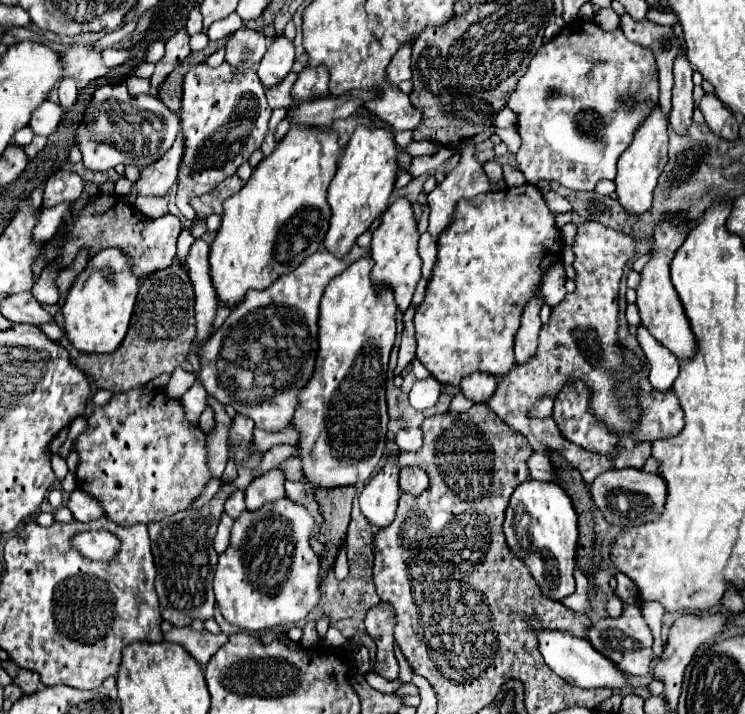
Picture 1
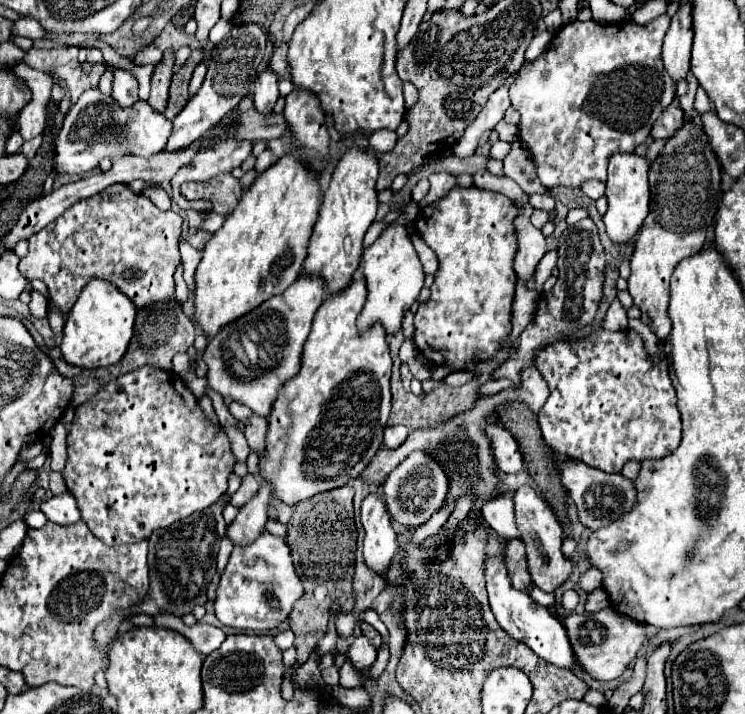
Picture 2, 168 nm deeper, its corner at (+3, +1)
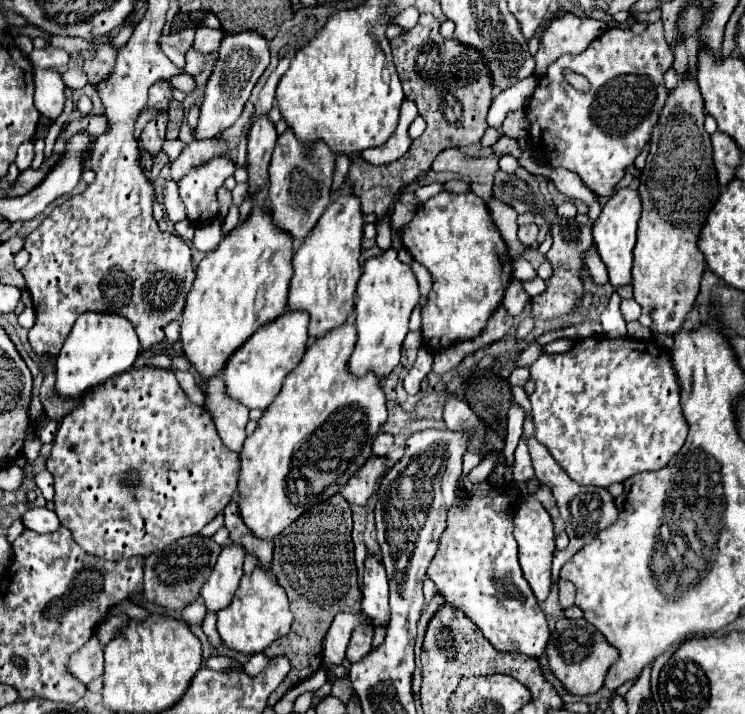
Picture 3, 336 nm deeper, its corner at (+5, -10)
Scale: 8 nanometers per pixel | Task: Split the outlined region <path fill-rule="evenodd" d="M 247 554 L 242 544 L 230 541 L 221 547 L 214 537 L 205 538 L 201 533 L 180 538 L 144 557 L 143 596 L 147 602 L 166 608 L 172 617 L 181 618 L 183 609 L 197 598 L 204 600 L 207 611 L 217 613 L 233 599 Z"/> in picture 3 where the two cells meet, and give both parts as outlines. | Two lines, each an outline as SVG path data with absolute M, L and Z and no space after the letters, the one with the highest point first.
M198 533L180 538L144 557L145 600L166 608L172 617L181 618L183 609L200 598L201 587L211 576L221 550L220 543L214 537L205 538Z
M230 541L222 546L211 576L201 587L200 598L207 611L217 613L230 604L244 575L243 562L247 554L242 544Z

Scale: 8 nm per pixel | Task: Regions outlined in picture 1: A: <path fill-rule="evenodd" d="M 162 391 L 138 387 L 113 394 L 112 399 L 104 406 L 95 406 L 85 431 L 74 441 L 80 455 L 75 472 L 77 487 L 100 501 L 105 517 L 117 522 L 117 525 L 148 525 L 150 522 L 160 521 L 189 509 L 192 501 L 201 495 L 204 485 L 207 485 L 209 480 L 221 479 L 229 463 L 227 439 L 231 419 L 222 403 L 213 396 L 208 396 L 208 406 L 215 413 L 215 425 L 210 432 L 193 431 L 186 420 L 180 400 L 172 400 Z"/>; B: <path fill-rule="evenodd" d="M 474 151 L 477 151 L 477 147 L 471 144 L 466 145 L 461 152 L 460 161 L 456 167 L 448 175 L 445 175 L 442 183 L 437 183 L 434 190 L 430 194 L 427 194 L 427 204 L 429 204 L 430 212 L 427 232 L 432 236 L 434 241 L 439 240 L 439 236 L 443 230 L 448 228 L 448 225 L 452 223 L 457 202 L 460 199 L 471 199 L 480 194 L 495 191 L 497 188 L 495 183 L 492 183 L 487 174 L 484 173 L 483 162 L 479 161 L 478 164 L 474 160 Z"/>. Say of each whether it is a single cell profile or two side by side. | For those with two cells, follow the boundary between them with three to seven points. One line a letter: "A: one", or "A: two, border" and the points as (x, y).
A: two, border (205, 433), (206, 464), (211, 478)
B: one

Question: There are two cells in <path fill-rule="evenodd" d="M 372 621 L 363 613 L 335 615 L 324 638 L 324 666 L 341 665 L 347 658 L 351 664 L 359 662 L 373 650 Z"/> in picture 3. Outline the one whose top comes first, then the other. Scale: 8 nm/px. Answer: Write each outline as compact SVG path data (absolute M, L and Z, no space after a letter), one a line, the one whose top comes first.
M339 613L335 615L324 638L323 662L324 666L341 665L346 658L346 650L351 635L358 626L373 627L372 621L363 613Z
M370 626L355 627L346 650L346 658L351 664L359 662L373 650L373 632L373 627Z

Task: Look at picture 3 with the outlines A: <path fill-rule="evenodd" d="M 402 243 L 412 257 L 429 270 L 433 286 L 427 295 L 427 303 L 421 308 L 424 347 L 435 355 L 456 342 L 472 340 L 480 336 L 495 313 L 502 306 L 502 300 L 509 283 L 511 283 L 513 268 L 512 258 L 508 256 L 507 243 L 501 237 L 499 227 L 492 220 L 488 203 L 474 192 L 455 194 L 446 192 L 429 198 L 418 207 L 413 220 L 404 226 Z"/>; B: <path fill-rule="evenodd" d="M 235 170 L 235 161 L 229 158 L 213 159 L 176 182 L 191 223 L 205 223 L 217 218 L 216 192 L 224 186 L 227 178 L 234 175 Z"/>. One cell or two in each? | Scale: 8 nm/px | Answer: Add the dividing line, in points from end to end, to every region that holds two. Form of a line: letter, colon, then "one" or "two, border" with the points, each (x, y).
A: one
B: one

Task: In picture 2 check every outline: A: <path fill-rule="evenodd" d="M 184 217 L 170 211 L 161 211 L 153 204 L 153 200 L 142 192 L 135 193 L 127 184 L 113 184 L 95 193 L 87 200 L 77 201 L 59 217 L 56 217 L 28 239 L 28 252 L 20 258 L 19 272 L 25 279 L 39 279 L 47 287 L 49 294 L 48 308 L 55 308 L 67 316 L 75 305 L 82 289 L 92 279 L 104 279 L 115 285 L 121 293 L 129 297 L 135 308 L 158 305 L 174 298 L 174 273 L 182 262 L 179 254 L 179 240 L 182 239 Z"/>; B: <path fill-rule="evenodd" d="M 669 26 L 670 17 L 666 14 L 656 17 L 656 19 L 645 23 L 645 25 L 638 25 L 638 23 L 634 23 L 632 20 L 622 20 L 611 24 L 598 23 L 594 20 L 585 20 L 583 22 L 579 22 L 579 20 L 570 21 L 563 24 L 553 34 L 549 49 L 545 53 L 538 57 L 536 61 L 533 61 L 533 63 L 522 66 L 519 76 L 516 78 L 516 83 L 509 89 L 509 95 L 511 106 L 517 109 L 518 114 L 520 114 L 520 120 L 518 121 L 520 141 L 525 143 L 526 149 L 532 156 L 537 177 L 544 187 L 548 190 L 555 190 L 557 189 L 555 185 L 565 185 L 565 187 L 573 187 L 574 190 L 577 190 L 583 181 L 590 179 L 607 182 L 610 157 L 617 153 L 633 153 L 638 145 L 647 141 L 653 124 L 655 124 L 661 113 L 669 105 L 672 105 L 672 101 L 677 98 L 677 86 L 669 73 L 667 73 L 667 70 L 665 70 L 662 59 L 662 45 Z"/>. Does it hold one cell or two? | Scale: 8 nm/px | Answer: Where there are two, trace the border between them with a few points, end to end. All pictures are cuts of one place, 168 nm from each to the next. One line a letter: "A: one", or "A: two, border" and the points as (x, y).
A: one
B: one

